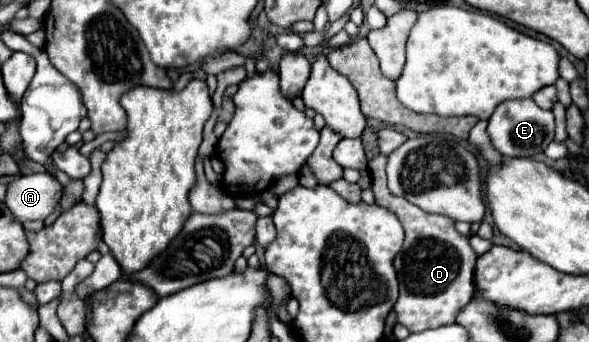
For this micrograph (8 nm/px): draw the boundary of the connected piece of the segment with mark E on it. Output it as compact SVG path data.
M532 99L504 101L490 117L488 135L494 149L504 157L534 157L554 141L554 115L536 107Z

